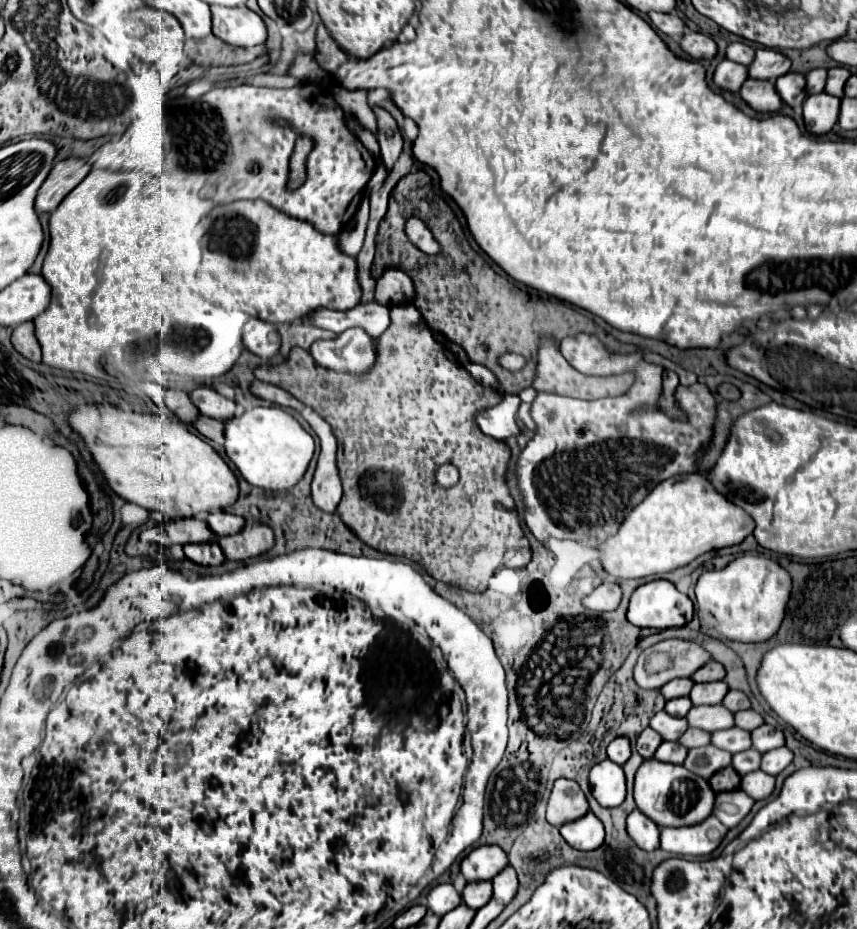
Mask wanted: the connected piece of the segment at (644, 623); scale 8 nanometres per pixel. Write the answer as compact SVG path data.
M652 580L634 590L628 606L628 622L638 628L676 628L692 620L692 600L668 580Z

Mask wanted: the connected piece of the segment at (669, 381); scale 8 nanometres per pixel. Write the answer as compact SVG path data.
M666 370L662 378L662 398L660 398L660 404L662 404L662 408L666 408L666 412L672 412L676 416L676 412L680 412L676 408L676 404L674 404L674 392L679 385L678 374L672 372L672 370Z

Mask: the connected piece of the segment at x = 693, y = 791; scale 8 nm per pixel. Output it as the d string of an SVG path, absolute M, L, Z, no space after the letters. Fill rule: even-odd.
M644 760L636 772L636 780L634 780L636 808L642 810L642 814L646 814L660 828L664 826L680 828L680 826L694 826L698 822L704 822L712 814L714 796L716 794L710 790L708 780L690 774L688 770L684 770L684 766ZM690 780L692 780L692 788L690 788Z

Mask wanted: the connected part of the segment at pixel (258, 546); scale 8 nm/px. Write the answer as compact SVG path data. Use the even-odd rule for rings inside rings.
M250 518L240 532L222 536L218 544L228 560L246 560L270 550L274 544L274 534L266 524Z

